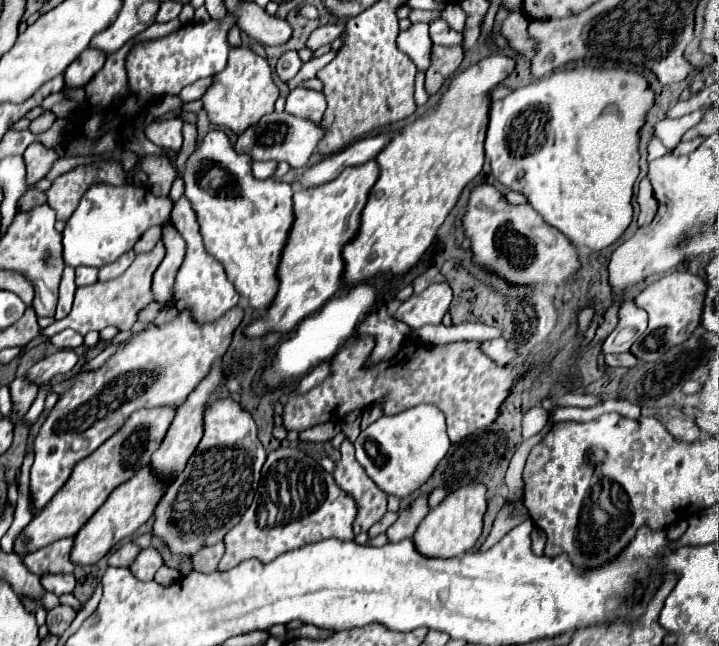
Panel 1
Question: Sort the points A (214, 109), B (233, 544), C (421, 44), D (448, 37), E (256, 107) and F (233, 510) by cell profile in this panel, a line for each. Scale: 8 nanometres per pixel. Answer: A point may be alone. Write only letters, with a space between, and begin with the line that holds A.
A E
B
C
D
F

